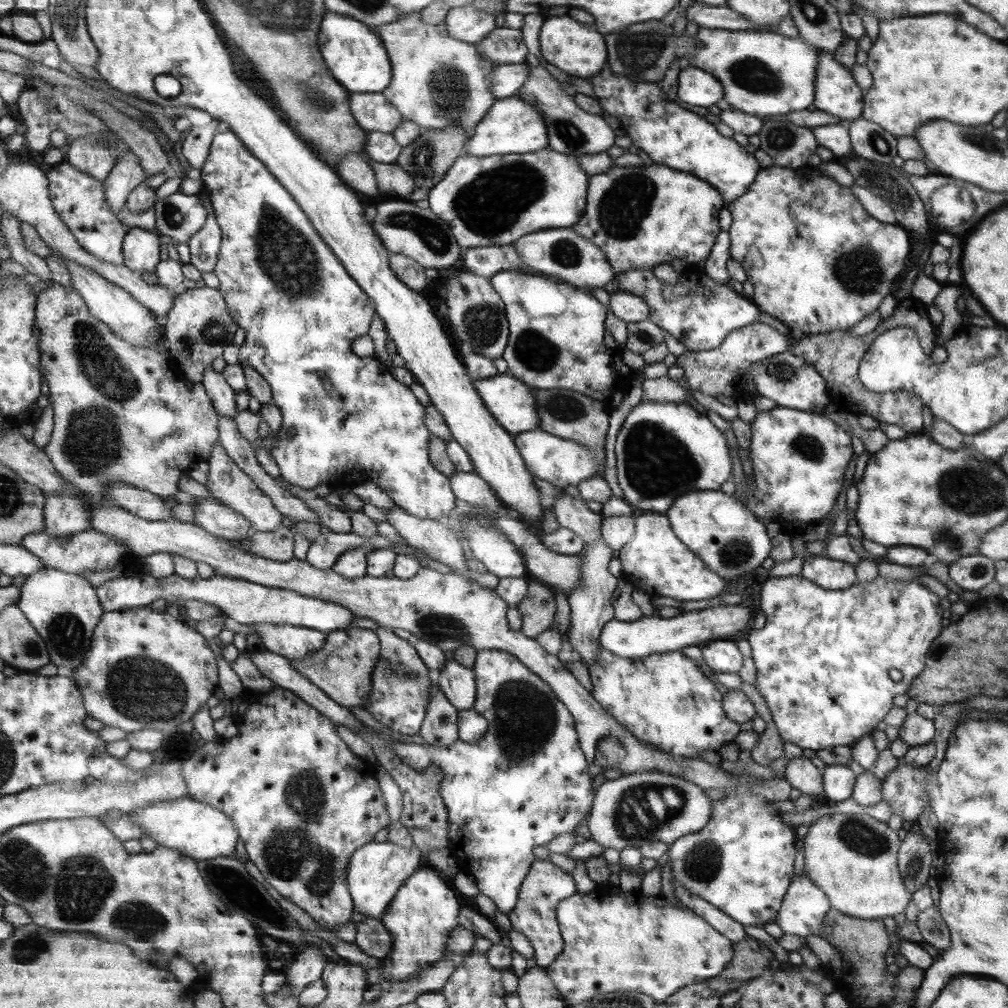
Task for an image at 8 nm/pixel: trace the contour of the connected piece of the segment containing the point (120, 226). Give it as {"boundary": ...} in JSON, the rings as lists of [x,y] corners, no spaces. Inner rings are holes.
{"boundary":[[[68,160],[52,167],[48,174],[52,200],[54,200],[58,214],[78,237],[83,247],[99,259],[125,265],[125,240],[128,227],[121,221],[119,214],[113,211],[104,181],[82,172]]]}

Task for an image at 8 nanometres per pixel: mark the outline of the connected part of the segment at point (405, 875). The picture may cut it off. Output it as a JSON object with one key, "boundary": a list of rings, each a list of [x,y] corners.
{"boundary":[[[390,841],[365,844],[353,852],[349,860],[348,883],[352,893],[355,909],[363,912],[367,917],[378,919],[385,914],[389,904],[398,889],[412,876],[424,863],[420,849],[413,845],[404,848],[402,845]]]}

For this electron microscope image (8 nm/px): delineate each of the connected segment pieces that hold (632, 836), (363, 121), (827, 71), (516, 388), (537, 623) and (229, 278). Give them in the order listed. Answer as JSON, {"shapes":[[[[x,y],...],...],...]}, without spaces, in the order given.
{"shapes":[[[[662,772],[623,773],[597,788],[587,825],[591,839],[605,849],[640,849],[649,842],[671,845],[681,836],[698,832],[706,826],[712,814],[712,801],[702,788],[683,778]]],[[[381,93],[352,94],[351,105],[353,116],[356,118],[357,124],[366,132],[393,133],[405,122],[401,110],[394,108],[393,104],[390,104],[389,99],[384,97]]],[[[821,51],[821,66],[817,70],[816,100],[817,110],[840,118],[840,124],[847,125],[860,119],[865,108],[865,94],[856,86],[850,70],[840,66],[836,58],[828,58]]],[[[499,373],[496,376],[478,379],[473,381],[481,399],[484,400],[485,407],[496,417],[498,424],[507,429],[510,433],[533,431],[540,428],[540,415],[538,415],[536,395],[529,385],[517,377],[505,373]]],[[[529,581],[528,595],[517,605],[522,615],[521,632],[536,638],[541,632],[553,627],[557,605],[553,590],[538,581]]],[[[232,130],[219,133],[213,138],[209,151],[210,154],[208,155],[204,166],[200,169],[200,171],[203,174],[202,180],[204,180],[205,189],[210,192],[208,196],[212,201],[211,204],[213,206],[213,209],[215,210],[215,216],[218,222],[218,226],[221,228],[222,231],[221,247],[219,250],[219,261],[216,263],[213,273],[217,275],[220,280],[219,291],[222,293],[222,296],[225,297],[226,304],[229,307],[229,312],[233,315],[233,320],[237,321],[239,328],[243,328],[244,330],[246,330],[245,341],[241,346],[239,346],[239,362],[243,362],[243,364],[247,364],[248,366],[256,369],[258,371],[258,374],[261,374],[262,378],[265,378],[269,382],[269,385],[271,386],[271,393],[273,396],[273,404],[276,404],[276,406],[278,406],[278,410],[280,410],[283,416],[283,426],[280,427],[280,430],[278,432],[271,433],[271,436],[276,437],[276,440],[278,440],[278,442],[276,443],[276,447],[272,447],[270,449],[272,456],[276,459],[277,465],[279,466],[281,478],[288,483],[301,486],[305,489],[312,489],[314,488],[314,486],[318,486],[318,484],[331,484],[333,486],[350,485],[351,487],[354,487],[355,485],[374,483],[380,488],[383,488],[388,493],[388,496],[391,496],[394,499],[394,502],[397,504],[398,507],[404,509],[408,514],[411,514],[416,518],[430,519],[433,521],[454,521],[457,516],[459,516],[459,514],[456,513],[454,510],[454,508],[456,508],[456,496],[451,486],[451,479],[447,477],[445,473],[442,473],[432,463],[432,460],[430,459],[429,440],[432,434],[429,432],[429,429],[425,424],[424,406],[422,406],[422,404],[420,404],[420,402],[418,402],[418,400],[414,398],[414,394],[412,394],[412,392],[410,392],[410,390],[408,390],[408,388],[406,388],[404,384],[398,384],[398,382],[394,380],[393,375],[392,378],[382,378],[382,376],[384,376],[384,372],[388,370],[388,366],[382,366],[382,362],[378,362],[376,356],[362,358],[359,357],[357,354],[354,354],[354,351],[352,350],[352,343],[359,337],[368,334],[370,328],[372,327],[374,318],[374,301],[370,300],[370,297],[365,293],[365,289],[363,289],[361,285],[359,285],[357,281],[355,281],[353,277],[350,276],[348,269],[345,267],[345,265],[342,264],[341,260],[338,260],[336,253],[333,251],[333,249],[330,248],[329,244],[326,244],[326,241],[321,236],[321,233],[319,233],[317,229],[313,228],[313,221],[310,220],[310,217],[305,213],[301,205],[298,204],[298,201],[294,200],[293,194],[290,193],[289,190],[286,189],[285,186],[277,180],[277,177],[275,177],[273,173],[269,171],[268,166],[263,161],[258,160],[258,157],[255,156],[252,151],[250,151],[248,146],[246,146],[246,144],[240,139],[240,137],[236,133],[232,132]]]]}

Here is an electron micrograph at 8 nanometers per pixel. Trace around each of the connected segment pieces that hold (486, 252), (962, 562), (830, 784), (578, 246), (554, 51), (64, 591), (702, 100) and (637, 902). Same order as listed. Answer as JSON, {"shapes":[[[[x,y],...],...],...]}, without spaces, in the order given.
{"shapes":[[[[479,246],[465,249],[463,261],[470,273],[486,277],[489,281],[494,275],[506,271],[509,267],[505,248],[501,246]]],[[[982,555],[966,556],[949,566],[950,578],[964,591],[980,591],[995,579],[994,564]]],[[[826,765],[824,770],[825,796],[836,804],[850,798],[853,794],[857,776],[849,765]]],[[[573,228],[536,231],[521,236],[513,245],[524,264],[532,268],[533,274],[555,276],[554,278],[561,278],[561,282],[579,289],[602,288],[616,276],[603,249],[593,241],[586,240],[580,233],[574,232]]],[[[568,14],[545,18],[539,33],[539,42],[544,60],[567,75],[588,80],[599,74],[606,66],[604,38],[596,30],[578,24]]],[[[42,569],[26,578],[19,606],[49,643],[52,663],[59,668],[59,675],[74,678],[74,671],[89,662],[97,628],[106,613],[98,588],[82,575]]],[[[683,66],[678,74],[678,99],[696,110],[716,106],[725,97],[725,86],[704,69]]],[[[598,883],[592,892],[577,893],[561,900],[557,908],[565,948],[546,969],[568,1007],[616,991],[641,992],[653,998],[656,1005],[665,1004],[665,1000],[682,987],[720,975],[733,960],[732,941],[716,932],[692,909],[683,905],[674,907],[662,895],[644,896],[638,889],[623,892],[620,885],[615,886],[617,891],[612,895],[612,887],[610,883]]]]}

